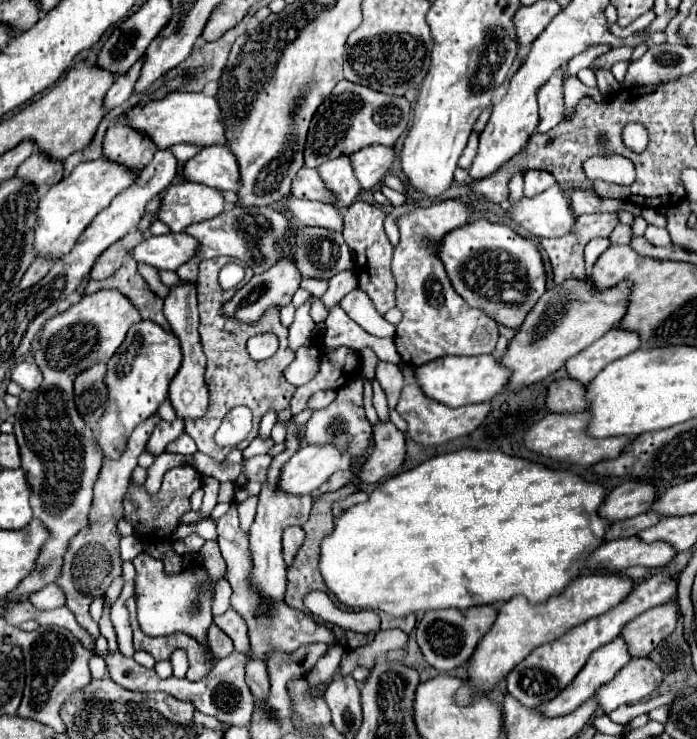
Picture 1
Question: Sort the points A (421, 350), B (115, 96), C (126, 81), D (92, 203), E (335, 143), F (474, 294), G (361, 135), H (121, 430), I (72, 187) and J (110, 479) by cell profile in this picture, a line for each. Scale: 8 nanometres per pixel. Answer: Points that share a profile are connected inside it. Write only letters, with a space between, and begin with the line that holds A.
A
B C
D I
E G
F
H
J

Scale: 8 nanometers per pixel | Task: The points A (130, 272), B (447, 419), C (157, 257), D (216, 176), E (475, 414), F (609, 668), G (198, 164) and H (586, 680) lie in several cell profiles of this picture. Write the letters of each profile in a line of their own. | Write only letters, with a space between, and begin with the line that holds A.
A
B E
C
D G
F H

